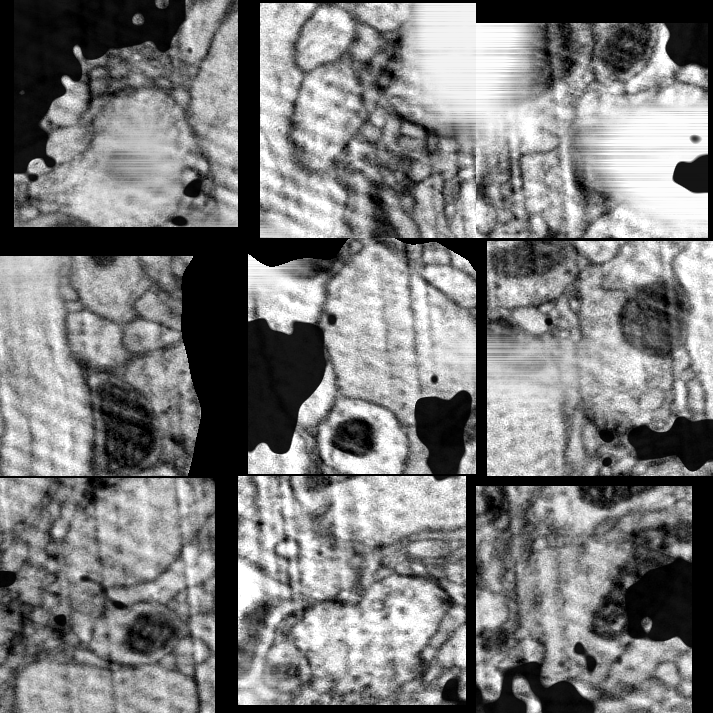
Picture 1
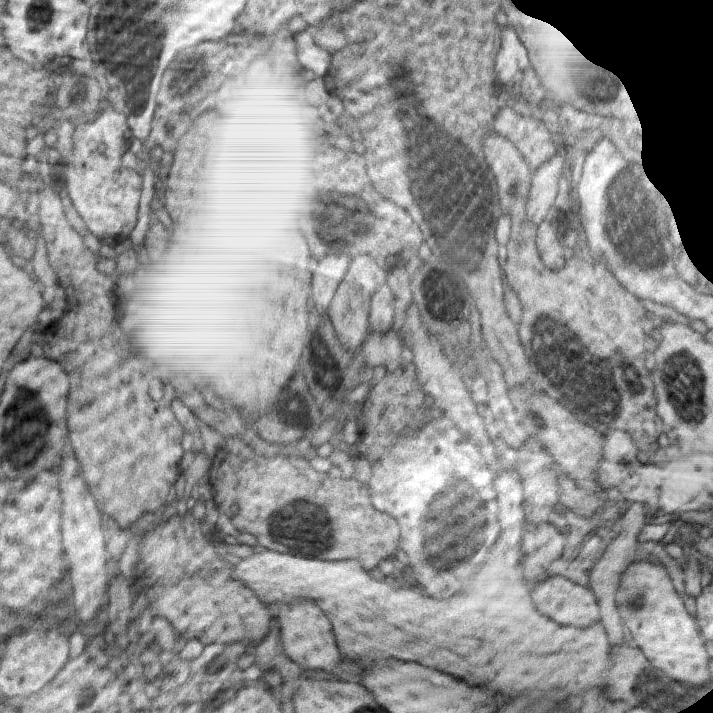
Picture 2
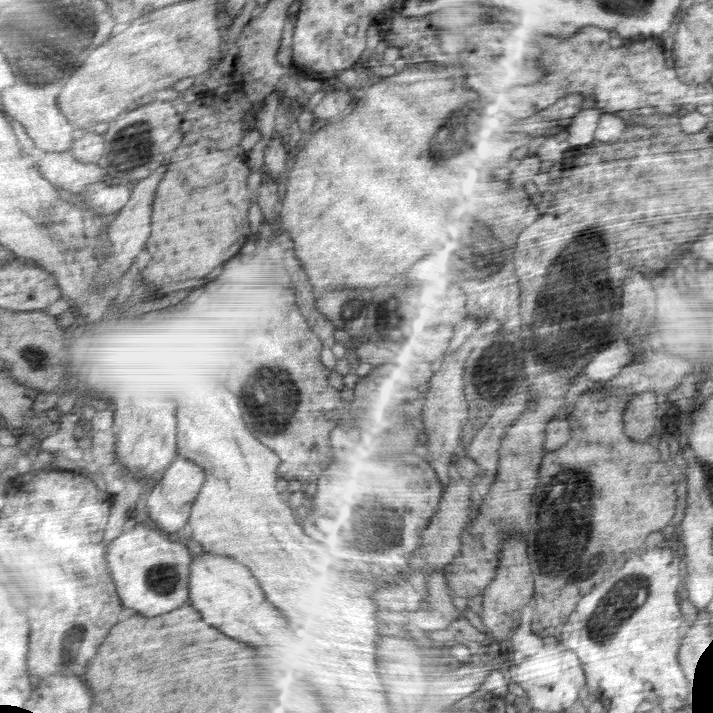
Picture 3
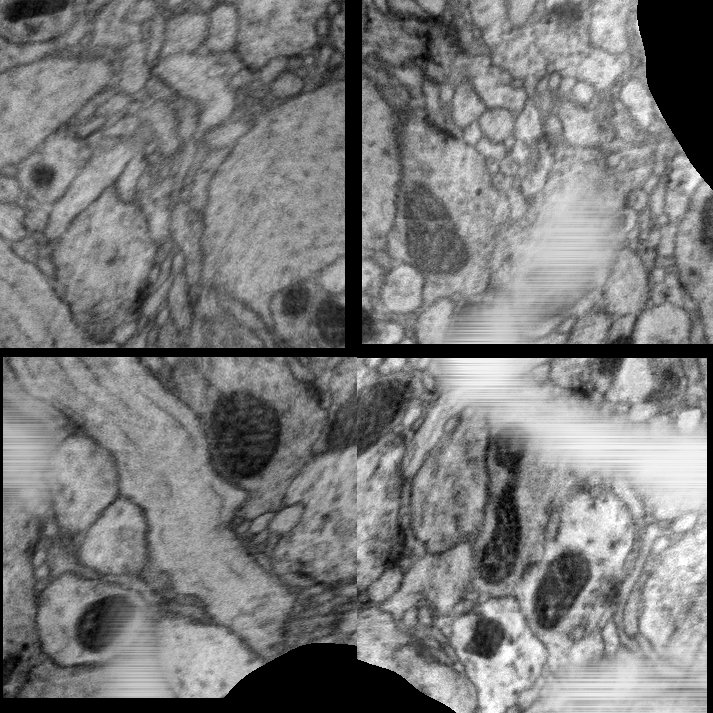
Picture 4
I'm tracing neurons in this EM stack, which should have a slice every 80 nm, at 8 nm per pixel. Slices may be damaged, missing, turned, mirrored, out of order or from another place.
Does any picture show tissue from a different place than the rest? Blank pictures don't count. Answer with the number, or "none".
none

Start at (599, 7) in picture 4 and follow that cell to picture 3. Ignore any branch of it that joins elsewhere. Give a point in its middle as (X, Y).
(699, 39)

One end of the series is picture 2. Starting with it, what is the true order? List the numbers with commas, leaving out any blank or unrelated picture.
2, 3, 1, 4

